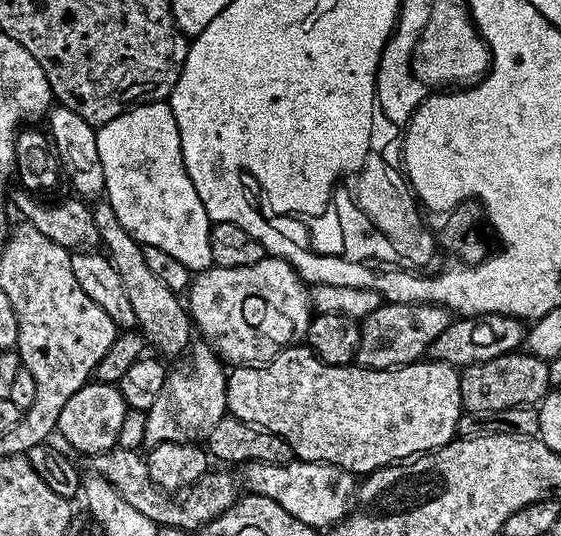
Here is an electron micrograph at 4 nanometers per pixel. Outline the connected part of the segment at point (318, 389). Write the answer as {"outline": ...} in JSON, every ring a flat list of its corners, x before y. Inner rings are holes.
{"outline":[[305,344,289,346,275,356,271,362,255,364,253,366,235,366,226,376,226,409,229,417,239,418,253,426,259,426,262,430,272,432,284,440,294,450,295,459,304,462,326,462,329,466,339,466,341,470,349,470,355,476,371,474,382,466,393,466,413,459,420,454,428,454,431,450,438,450,449,442,455,441,458,433,458,421,464,413,460,400,460,373,447,362,433,360,419,360,407,366,395,366,392,370,369,370,366,366,351,364,349,366,333,366,311,352]]}

